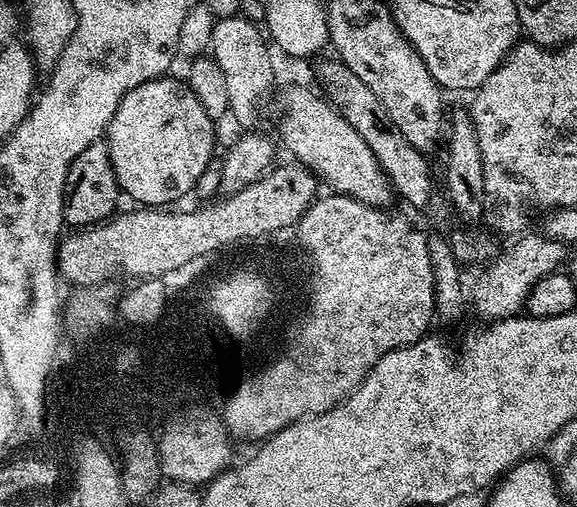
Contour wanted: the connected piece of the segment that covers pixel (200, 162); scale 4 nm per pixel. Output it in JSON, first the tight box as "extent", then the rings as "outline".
{"extent":[106,77,218,209],"outline":[[[173,77],[151,79],[138,89],[132,89],[122,99],[122,105],[114,113],[106,132],[108,156],[114,165],[114,177],[121,192],[133,199],[133,204],[143,205],[148,209],[160,209],[172,205],[175,199],[191,192],[196,186],[198,177],[214,161],[212,155],[218,151],[218,127],[212,118],[198,105],[198,97],[189,89],[187,82],[180,83]]]}

